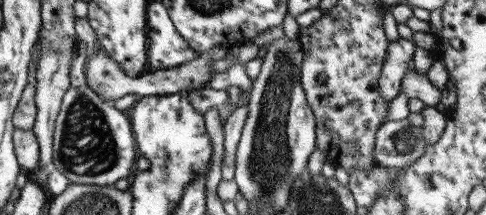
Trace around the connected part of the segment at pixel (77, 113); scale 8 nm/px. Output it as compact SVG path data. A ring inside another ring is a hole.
M77 40L69 65L69 86L61 98L51 146L51 162L70 183L85 185L113 185L120 178L134 174L137 156L127 112L118 111L86 87L83 74L84 43Z

